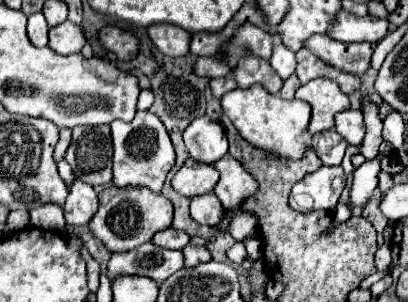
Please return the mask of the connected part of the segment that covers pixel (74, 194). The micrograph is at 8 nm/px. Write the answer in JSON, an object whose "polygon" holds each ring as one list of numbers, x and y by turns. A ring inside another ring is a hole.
{"polygon":[[74,180,64,204,64,218,70,226,86,226,98,210,98,198,92,186,82,180]]}

